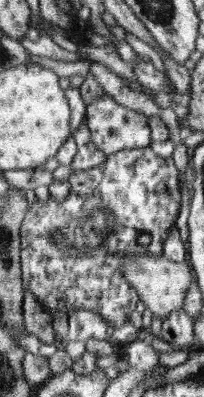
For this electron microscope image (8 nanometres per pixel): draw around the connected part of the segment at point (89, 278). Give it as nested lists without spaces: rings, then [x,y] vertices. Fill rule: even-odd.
[[[149,146],[141,149],[126,149],[120,151],[118,154],[107,155],[106,160],[100,166],[73,173],[68,179],[71,190],[63,202],[57,202],[57,200],[51,196],[47,202],[37,201],[29,212],[27,212],[22,221],[22,226],[20,227],[20,264],[22,268],[24,293],[30,292],[33,294],[33,296],[37,298],[37,302],[43,306],[44,310],[50,315],[53,314],[53,316],[57,314],[57,316],[61,316],[61,318],[69,318],[71,312],[77,312],[77,310],[91,310],[91,312],[97,312],[97,314],[103,316],[103,320],[109,325],[109,333],[113,332],[113,330],[117,330],[117,328],[121,328],[125,322],[129,322],[129,316],[135,312],[135,308],[137,308],[141,297],[136,288],[130,284],[130,280],[124,276],[119,258],[123,258],[123,256],[135,258],[135,256],[145,256],[145,254],[147,254],[147,256],[164,256],[163,250],[166,237],[169,236],[169,232],[171,232],[181,209],[182,196],[178,174],[179,171],[175,167],[173,158],[159,158],[157,154],[153,153],[153,150],[151,150]],[[138,234],[150,234],[150,243],[147,246],[138,245]]]

